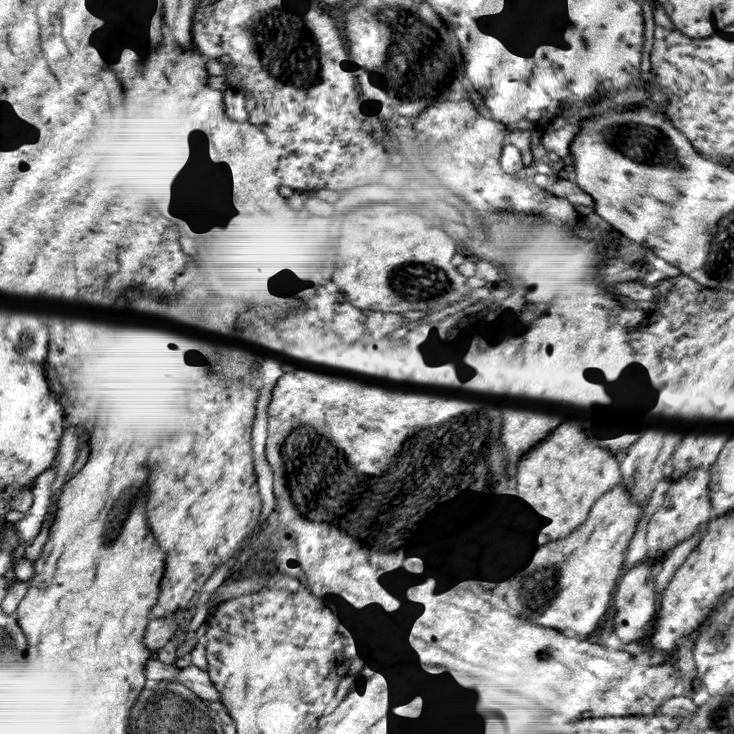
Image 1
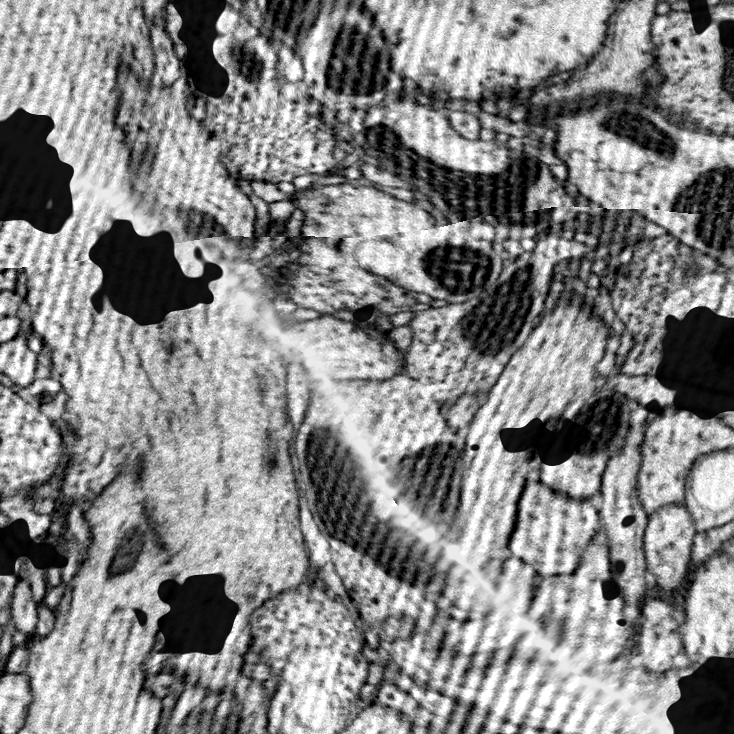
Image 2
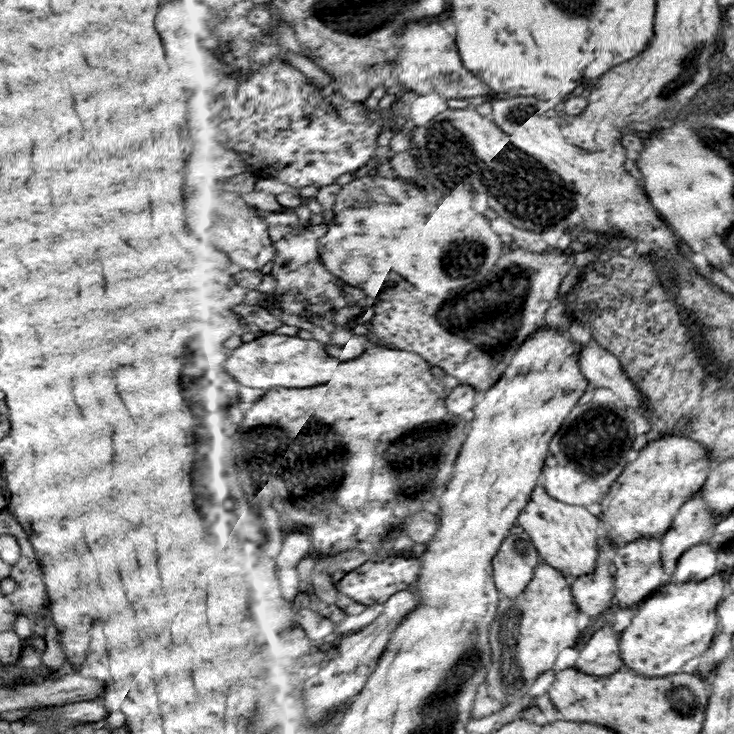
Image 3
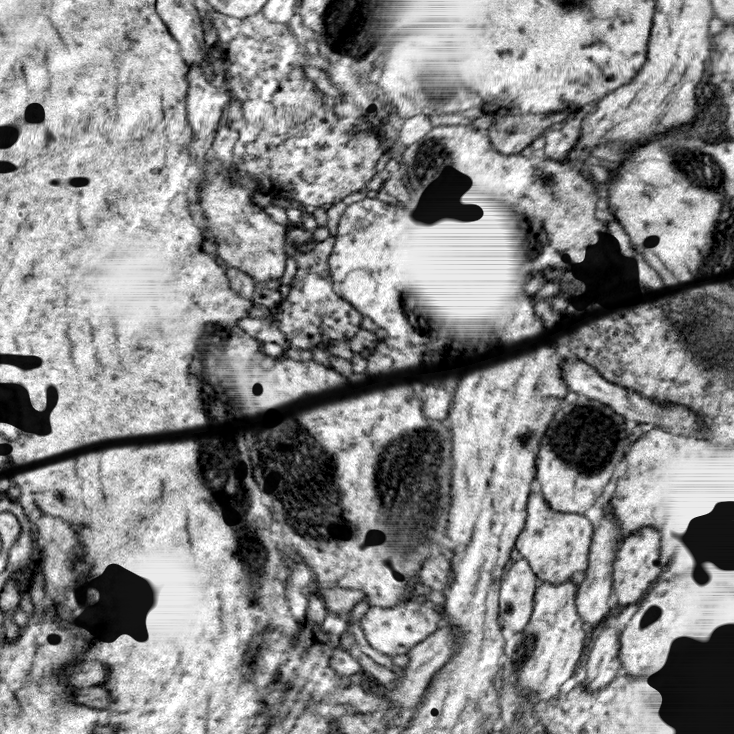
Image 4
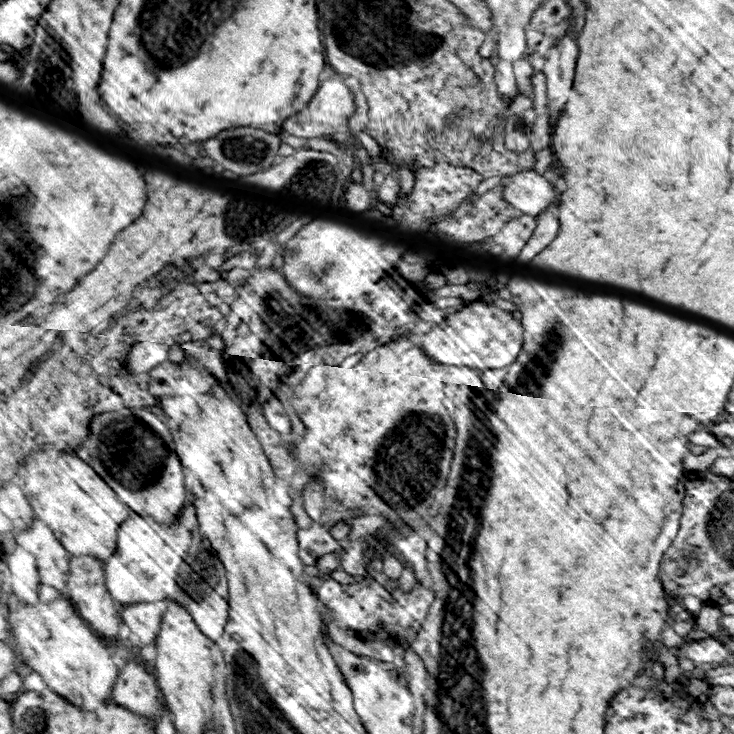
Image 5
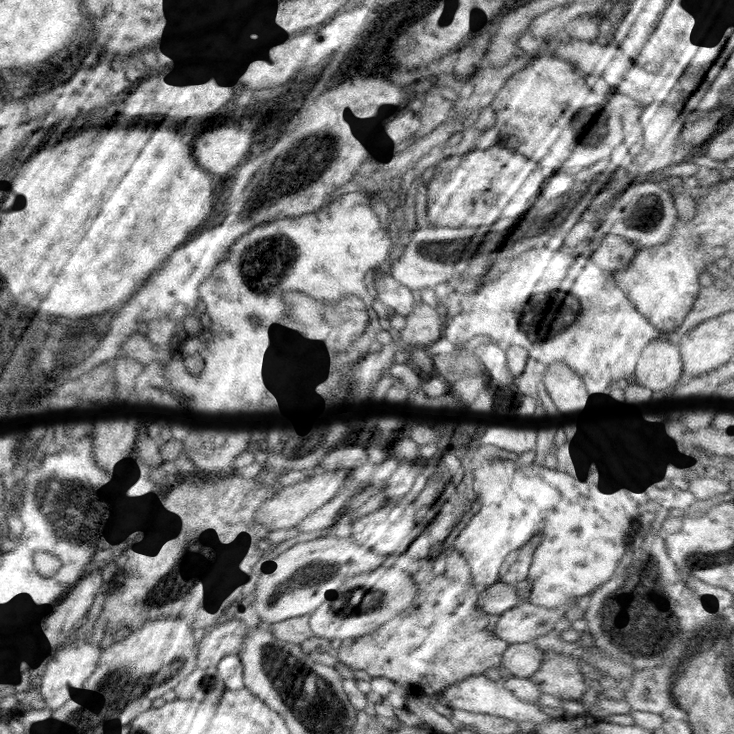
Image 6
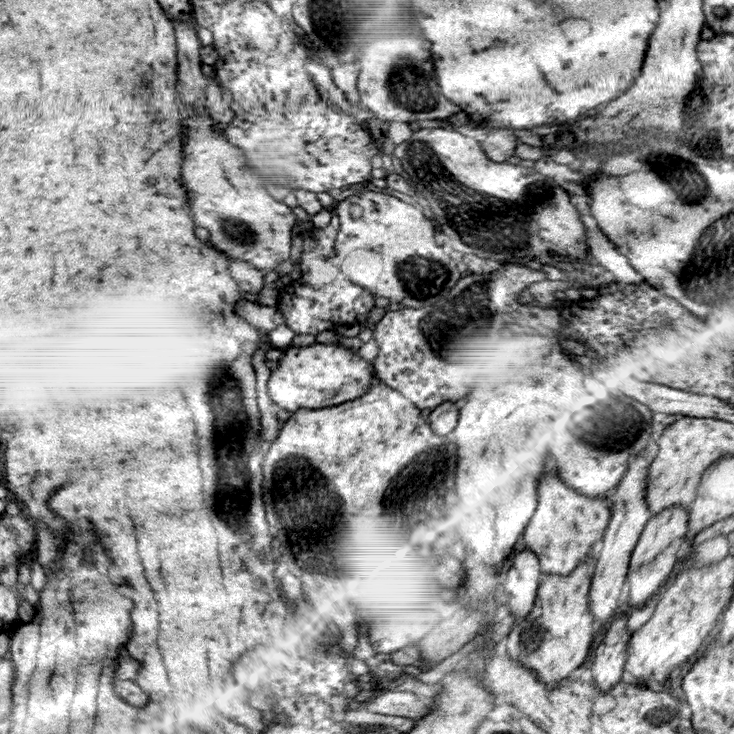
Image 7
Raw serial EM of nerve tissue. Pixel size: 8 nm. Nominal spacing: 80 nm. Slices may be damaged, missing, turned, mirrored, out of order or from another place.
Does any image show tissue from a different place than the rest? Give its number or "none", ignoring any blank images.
6

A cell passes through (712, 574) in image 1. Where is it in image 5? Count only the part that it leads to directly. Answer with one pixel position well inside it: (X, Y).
(54, 641)

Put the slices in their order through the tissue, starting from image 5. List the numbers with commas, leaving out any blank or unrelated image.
5, 3, 4, 7, 2, 1

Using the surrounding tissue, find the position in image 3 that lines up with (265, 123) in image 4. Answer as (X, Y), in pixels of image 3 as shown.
(255, 102)

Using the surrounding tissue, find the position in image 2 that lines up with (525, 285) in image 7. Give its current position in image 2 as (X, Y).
(564, 262)

